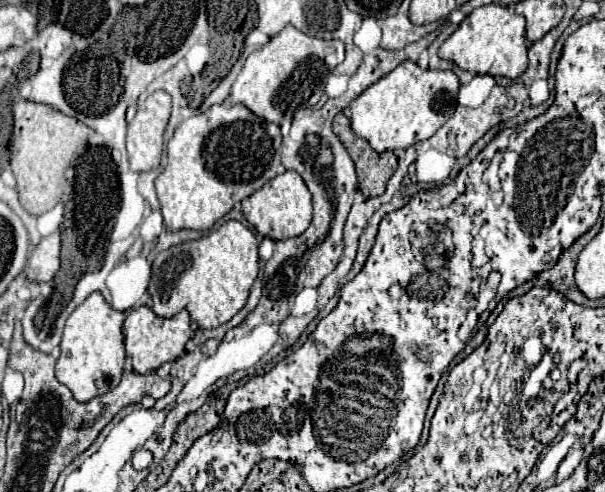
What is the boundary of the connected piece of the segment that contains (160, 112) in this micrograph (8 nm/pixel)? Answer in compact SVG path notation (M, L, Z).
M157 90L145 98L127 130L129 166L135 172L155 170L163 154L163 132L171 114L171 96Z

